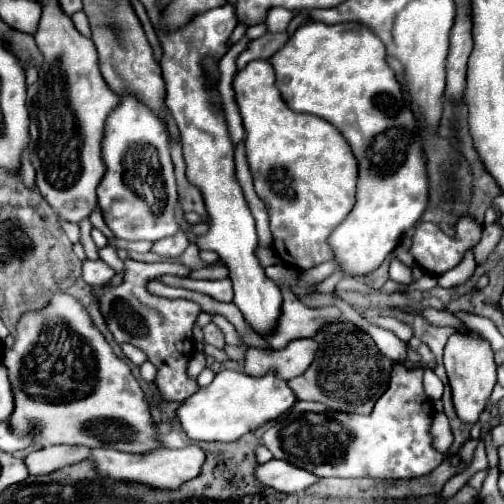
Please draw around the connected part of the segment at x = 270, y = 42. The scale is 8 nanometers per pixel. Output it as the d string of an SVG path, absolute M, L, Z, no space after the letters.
M266 33L264 37L260 39L254 39L248 43L248 47L238 55L236 59L236 65L238 69L246 67L250 61L254 59L268 59L272 57L280 47L284 45L284 33Z

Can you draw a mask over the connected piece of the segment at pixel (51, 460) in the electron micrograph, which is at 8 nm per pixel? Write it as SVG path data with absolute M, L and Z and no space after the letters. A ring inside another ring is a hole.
M52 445L40 451L30 453L24 461L30 475L46 475L54 469L62 469L66 465L74 465L82 459L90 457L88 447L66 447L66 445Z

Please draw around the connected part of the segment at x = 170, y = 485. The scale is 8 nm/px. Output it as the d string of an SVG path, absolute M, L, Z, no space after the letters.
M164 445L152 449L150 453L122 453L114 449L94 449L92 459L98 465L100 475L108 475L114 479L128 479L128 481L140 481L150 487L162 487L162 489L176 489L184 481L194 479L204 461L206 461L206 451L200 445L188 445L184 449L168 449Z

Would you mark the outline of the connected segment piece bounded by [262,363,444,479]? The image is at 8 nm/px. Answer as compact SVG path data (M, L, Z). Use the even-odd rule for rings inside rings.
M396 363L390 373L390 385L370 415L334 411L316 401L296 401L290 415L264 433L264 445L274 459L310 469L316 477L422 477L444 461L444 455L438 453L430 441L428 427L434 407L424 393L422 375L422 369L406 369Z

